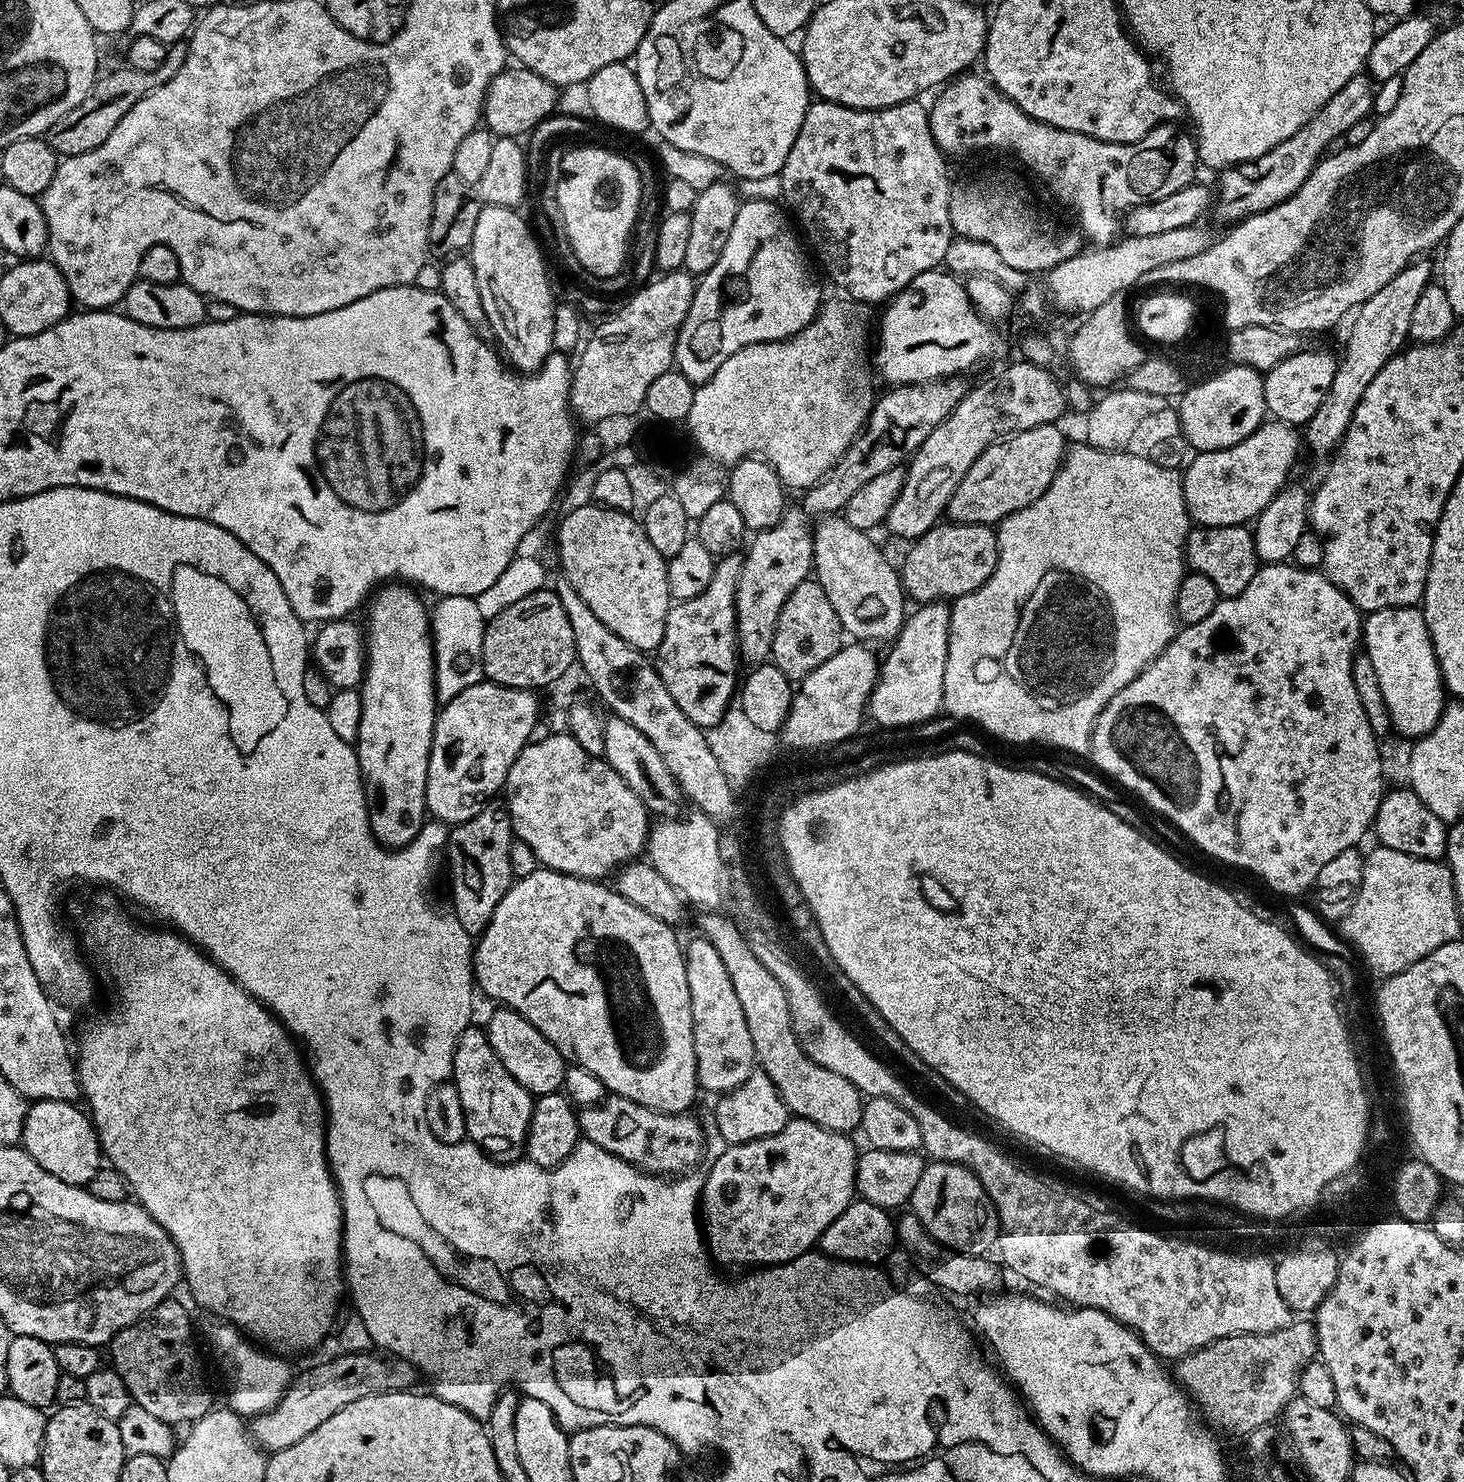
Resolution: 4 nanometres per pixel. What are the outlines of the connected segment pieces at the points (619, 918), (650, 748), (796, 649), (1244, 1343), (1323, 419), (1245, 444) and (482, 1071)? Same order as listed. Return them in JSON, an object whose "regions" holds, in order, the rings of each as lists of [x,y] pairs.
{"regions":[[[[543,866],[534,874],[519,877],[510,890],[498,902],[498,910],[494,910],[494,918],[486,926],[486,930],[474,944],[474,980],[492,1000],[500,1000],[501,1005],[513,1008],[522,1018],[529,1020],[543,1036],[564,1055],[569,1065],[590,1070],[590,1074],[602,1078],[605,1089],[611,1095],[630,1098],[630,1102],[638,1102],[638,1106],[646,1106],[655,1112],[666,1114],[687,1113],[688,1108],[696,1100],[698,1085],[696,1082],[696,1055],[694,1054],[694,1026],[690,1014],[690,986],[686,986],[686,966],[684,965],[684,948],[682,940],[676,937],[677,929],[673,925],[654,918],[654,914],[646,914],[646,910],[638,910],[634,902],[622,898],[615,887],[599,880],[584,880],[580,876],[571,876],[556,872]]],[[[609,715],[604,722],[604,747],[603,759],[618,773],[620,777],[642,798],[642,802],[648,807],[649,813],[656,818],[676,818],[681,815],[680,800],[682,793],[676,785],[676,779],[666,770],[666,762],[662,762],[662,754],[654,750],[654,745],[646,734],[641,734],[635,726],[630,726],[622,718]]],[[[809,578],[794,586],[794,594],[786,598],[786,606],[782,606],[782,614],[778,614],[778,622],[774,630],[771,663],[782,670],[788,679],[799,682],[809,676],[826,658],[830,658],[841,648],[842,629],[840,619],[830,606],[830,598],[826,598],[826,590],[814,579]]],[[[1304,1318],[1293,1319],[1277,1332],[1266,1334],[1238,1334],[1218,1338],[1205,1348],[1200,1348],[1181,1360],[1175,1361],[1174,1379],[1188,1393],[1199,1415],[1213,1424],[1213,1429],[1221,1428],[1224,1432],[1245,1432],[1251,1434],[1257,1428],[1269,1427],[1272,1419],[1279,1417],[1284,1408],[1298,1394],[1300,1375],[1310,1361],[1317,1359],[1316,1325]]],[[[1420,258],[1407,264],[1401,272],[1394,274],[1394,278],[1390,278],[1390,282],[1386,282],[1386,286],[1382,286],[1382,290],[1378,290],[1378,294],[1366,298],[1366,302],[1355,309],[1351,317],[1352,329],[1344,344],[1344,357],[1339,357],[1330,390],[1326,390],[1322,406],[1314,410],[1314,418],[1303,425],[1302,440],[1307,451],[1309,448],[1314,455],[1327,457],[1339,445],[1350,426],[1358,402],[1362,402],[1362,394],[1366,394],[1366,386],[1374,382],[1378,370],[1386,366],[1388,359],[1405,347],[1410,330],[1410,314],[1422,290],[1434,276],[1433,265],[1431,268],[1426,261]]],[[[1265,422],[1234,446],[1197,452],[1190,468],[1182,472],[1189,521],[1202,528],[1247,525],[1255,521],[1291,477],[1288,475],[1300,448],[1302,452],[1302,440],[1295,427]]],[[[470,1026],[458,1038],[451,1079],[458,1090],[458,1098],[462,1098],[467,1139],[493,1157],[515,1157],[512,1155],[523,1149],[524,1139],[528,1136],[534,1097],[512,1077],[502,1062],[498,1062],[498,1054],[494,1054],[483,1027]]]]}

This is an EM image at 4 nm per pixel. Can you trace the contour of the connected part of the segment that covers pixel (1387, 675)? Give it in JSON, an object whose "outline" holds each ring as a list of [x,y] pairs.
{"outline":[[[1413,606],[1367,613],[1362,620],[1362,648],[1378,674],[1392,732],[1419,738],[1433,731],[1444,712],[1446,689],[1423,611]]]}

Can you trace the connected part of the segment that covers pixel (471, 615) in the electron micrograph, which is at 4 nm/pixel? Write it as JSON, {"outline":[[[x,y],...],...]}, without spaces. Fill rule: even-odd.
{"outline":[[[452,595],[441,597],[431,609],[432,645],[435,654],[435,688],[437,701],[445,704],[469,686],[483,680],[481,666],[482,638],[486,620],[480,614],[473,596]]]}

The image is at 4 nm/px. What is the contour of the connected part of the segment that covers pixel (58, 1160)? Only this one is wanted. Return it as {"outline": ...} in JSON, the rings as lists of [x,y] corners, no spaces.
{"outline":[[[37,1100],[29,1103],[28,1112],[24,1115],[24,1129],[20,1135],[20,1144],[25,1152],[42,1166],[54,1178],[58,1178],[67,1184],[79,1184],[86,1186],[94,1174],[102,1167],[102,1153],[100,1151],[100,1140],[96,1137],[96,1127],[93,1126],[89,1113],[83,1107],[67,1100]]]}

